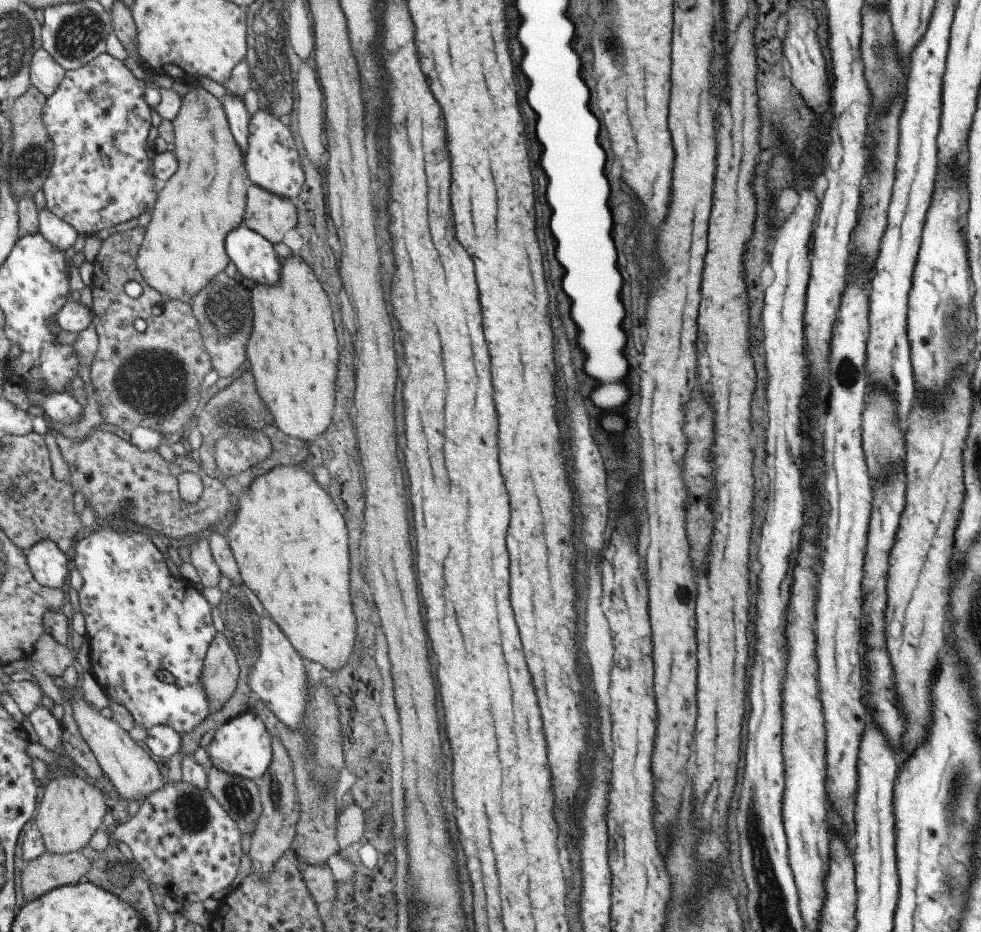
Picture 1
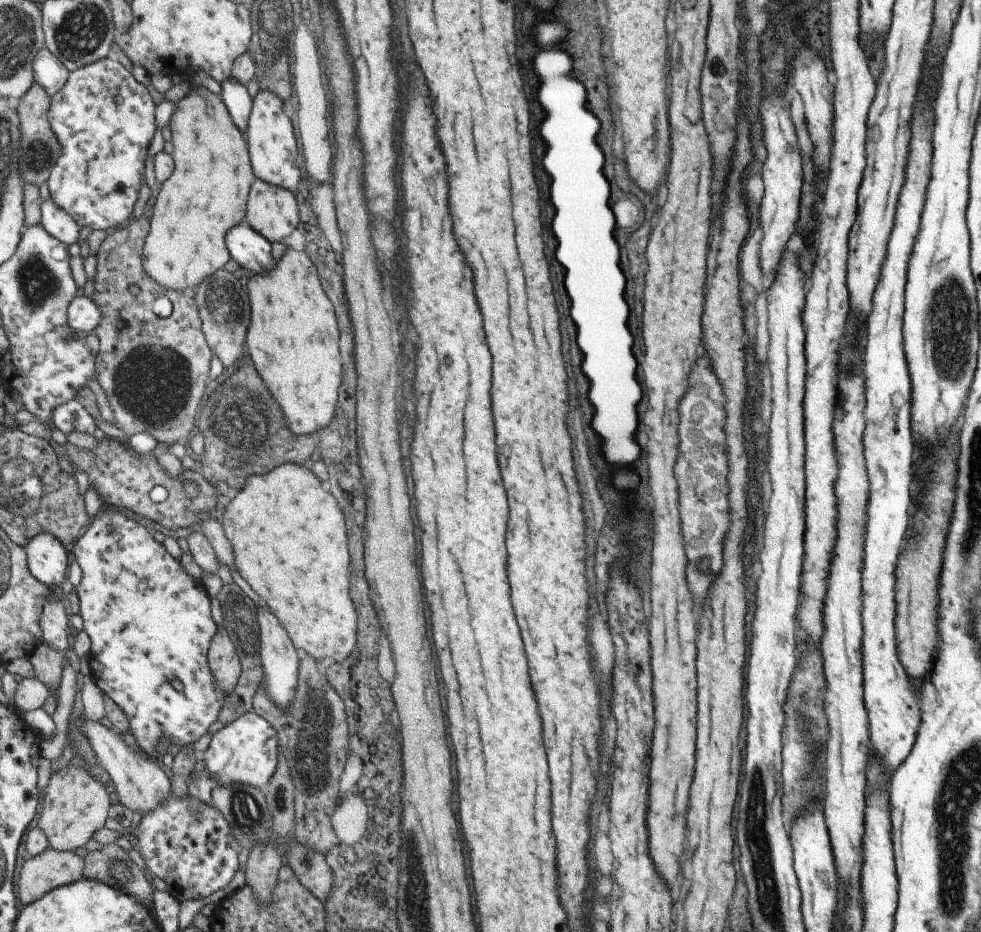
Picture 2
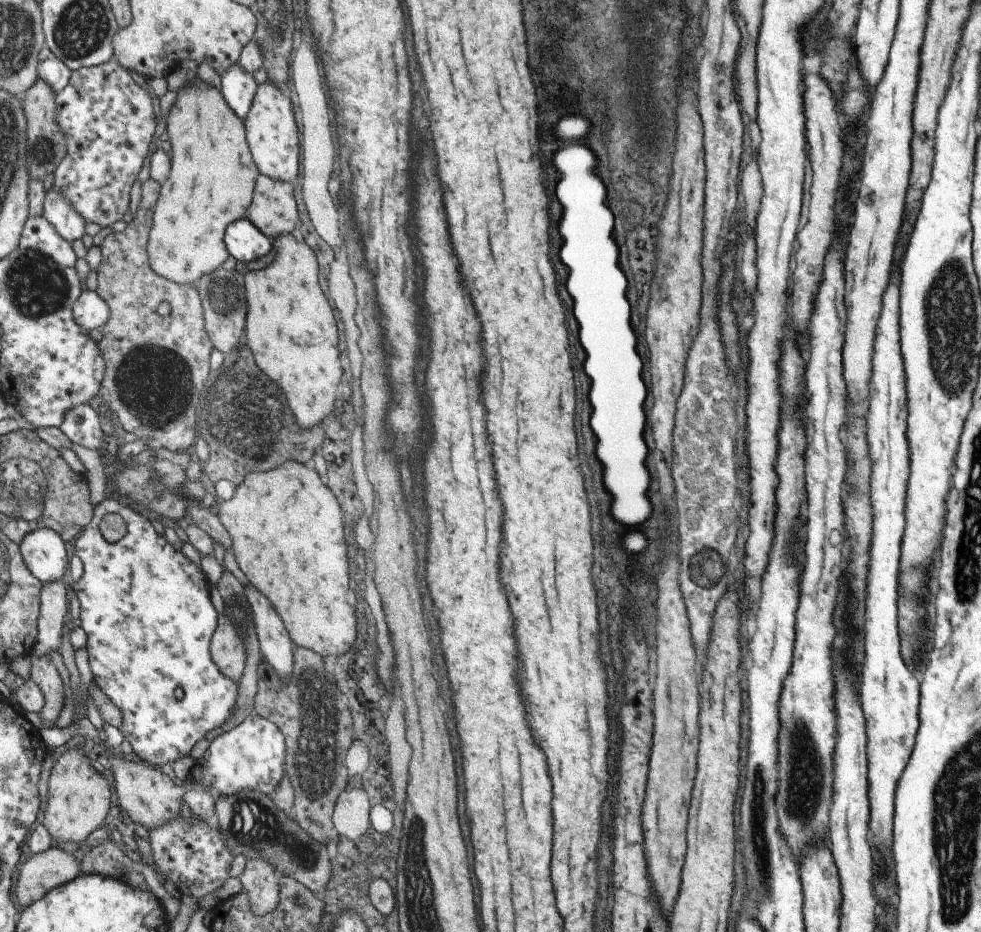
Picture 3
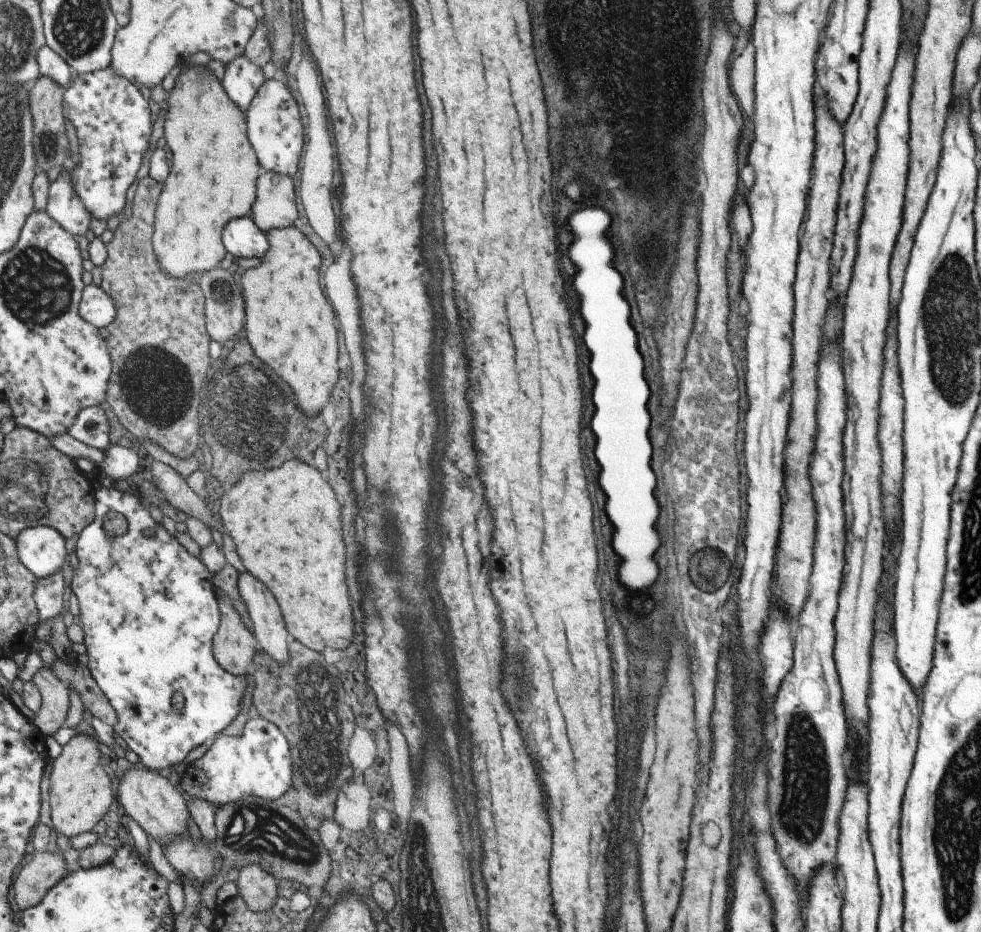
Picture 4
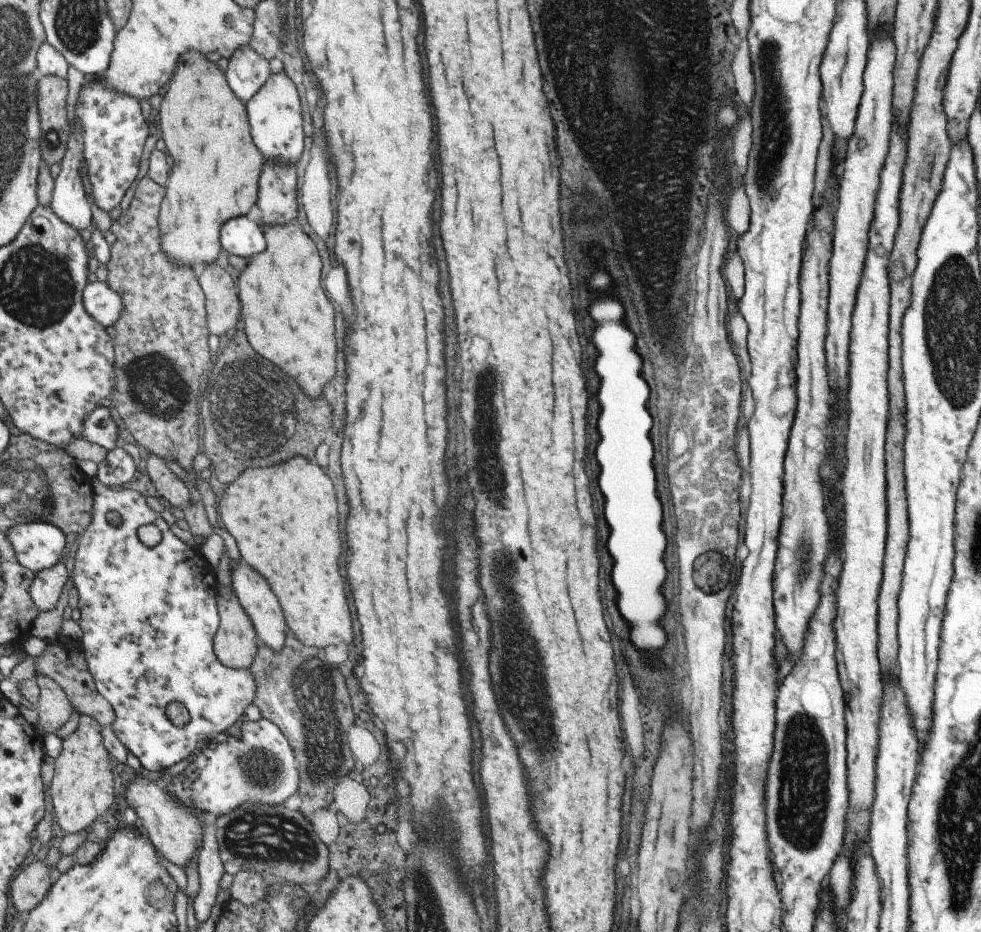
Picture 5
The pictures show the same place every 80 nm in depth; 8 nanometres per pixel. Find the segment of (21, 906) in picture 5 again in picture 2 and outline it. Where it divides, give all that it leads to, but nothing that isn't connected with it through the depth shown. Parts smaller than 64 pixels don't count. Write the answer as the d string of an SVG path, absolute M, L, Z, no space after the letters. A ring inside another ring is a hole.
M47 849L27 859L18 879L18 898L23 906L43 898L48 892L85 878L86 858L74 851Z

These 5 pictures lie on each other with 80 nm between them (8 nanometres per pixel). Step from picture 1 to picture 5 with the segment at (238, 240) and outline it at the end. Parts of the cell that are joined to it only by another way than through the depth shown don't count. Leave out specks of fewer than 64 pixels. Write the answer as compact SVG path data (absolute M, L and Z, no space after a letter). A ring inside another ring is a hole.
M241 215L221 225L221 246L229 255L247 259L267 248L267 240L260 226Z

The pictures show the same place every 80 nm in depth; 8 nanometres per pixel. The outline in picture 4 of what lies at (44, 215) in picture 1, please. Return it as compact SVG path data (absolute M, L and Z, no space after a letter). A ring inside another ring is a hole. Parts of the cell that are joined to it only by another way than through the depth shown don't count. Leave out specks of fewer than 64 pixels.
M62 171L52 183L46 210L77 238L89 232L92 214L78 195L71 176L69 171Z

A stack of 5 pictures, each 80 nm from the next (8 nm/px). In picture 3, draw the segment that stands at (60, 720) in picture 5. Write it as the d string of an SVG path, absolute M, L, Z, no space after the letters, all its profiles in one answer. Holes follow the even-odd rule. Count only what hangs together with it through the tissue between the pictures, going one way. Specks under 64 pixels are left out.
M42 656L32 657L32 679L41 687L44 692L46 703L40 712L45 728L57 727L57 720L62 717L68 690L65 690L65 682L61 680L60 670L53 659Z

